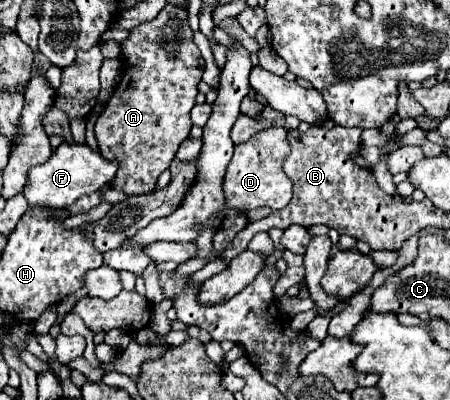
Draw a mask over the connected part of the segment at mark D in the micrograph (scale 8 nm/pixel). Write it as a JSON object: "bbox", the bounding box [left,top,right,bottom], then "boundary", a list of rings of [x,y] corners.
{"bbox":[193,128,291,258],"boundary":[[[267,128],[251,136],[245,144],[237,144],[233,158],[225,170],[223,176],[223,194],[225,194],[225,206],[219,210],[217,216],[211,216],[205,224],[197,226],[197,240],[193,242],[197,246],[195,258],[207,258],[213,252],[213,232],[217,224],[225,218],[227,210],[253,210],[269,206],[272,211],[282,210],[291,200],[291,180],[283,174],[281,162],[287,156],[287,142],[285,142],[287,130],[285,128]]]}

